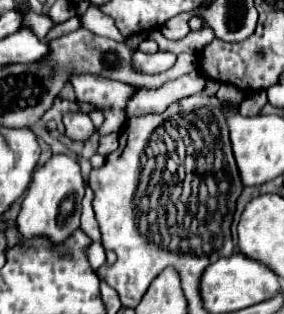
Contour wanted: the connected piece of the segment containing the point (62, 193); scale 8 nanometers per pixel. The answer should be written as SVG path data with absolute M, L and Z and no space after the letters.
M53 155L43 167L33 173L33 181L21 203L21 213L17 217L17 229L21 237L45 237L51 243L65 243L79 227L83 193L85 183L79 171L79 163L75 159L69 159L67 155Z

